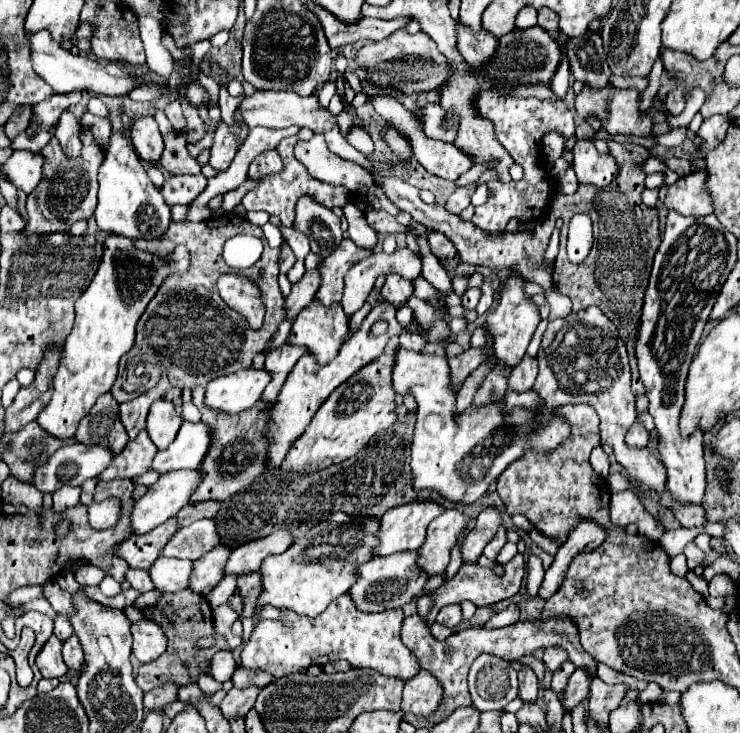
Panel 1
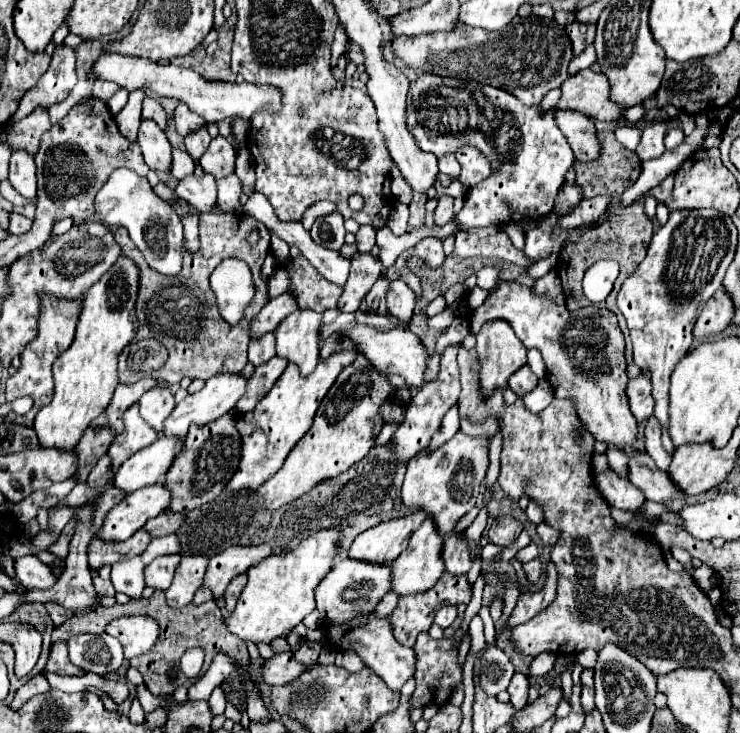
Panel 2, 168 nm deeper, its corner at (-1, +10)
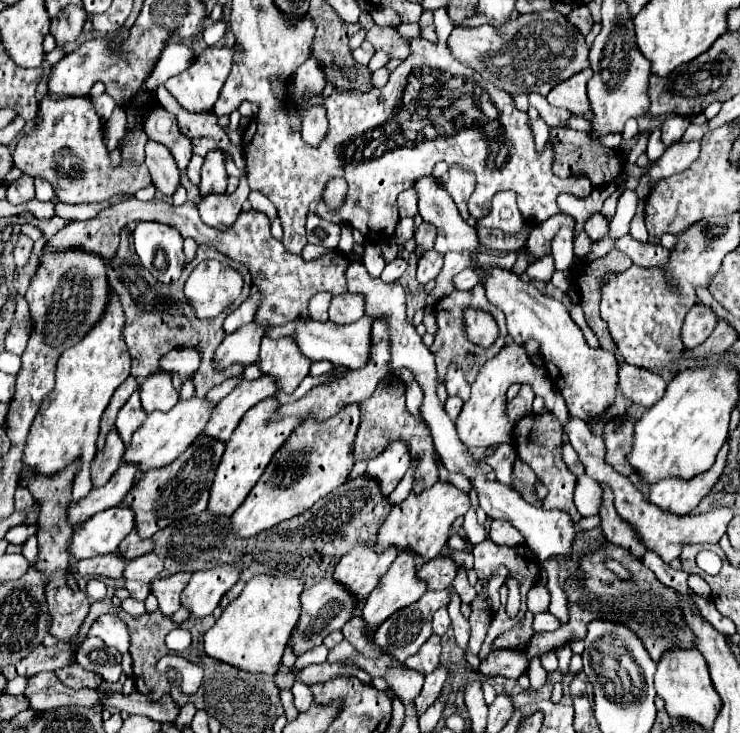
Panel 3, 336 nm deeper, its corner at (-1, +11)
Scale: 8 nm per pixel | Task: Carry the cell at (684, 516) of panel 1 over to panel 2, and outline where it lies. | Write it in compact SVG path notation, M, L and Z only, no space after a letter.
M635 450L629 458L629 482L643 490L647 500L665 502L669 498L681 498L681 490L669 480L667 472L655 468L651 456L643 450Z

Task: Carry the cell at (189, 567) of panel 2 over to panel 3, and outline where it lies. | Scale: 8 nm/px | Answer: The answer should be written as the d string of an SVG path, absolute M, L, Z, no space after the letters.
M183 571L183 573L175 573L171 577L153 581L151 591L159 599L159 609L163 615L171 617L181 607L181 591L189 583L191 575L193 575L191 571Z

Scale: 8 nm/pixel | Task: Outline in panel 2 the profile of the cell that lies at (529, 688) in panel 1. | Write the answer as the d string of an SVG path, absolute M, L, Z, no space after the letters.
M515 674L515 676L511 678L509 688L507 688L507 692L509 692L509 704L511 704L515 710L525 708L525 704L527 704L527 690L529 690L529 680L527 680L527 676Z

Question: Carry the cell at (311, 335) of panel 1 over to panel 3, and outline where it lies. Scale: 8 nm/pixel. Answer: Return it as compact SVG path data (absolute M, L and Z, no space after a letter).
M263 337L259 365L263 373L277 377L277 385L283 393L293 393L303 377L309 375L311 361L299 351L293 337Z

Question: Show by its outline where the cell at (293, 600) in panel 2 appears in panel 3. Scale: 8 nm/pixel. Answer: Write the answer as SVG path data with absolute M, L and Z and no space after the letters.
M255 575L247 581L243 593L229 603L217 623L205 633L205 653L213 659L241 667L251 673L273 675L281 663L283 649L301 615L301 593L305 581L301 577Z

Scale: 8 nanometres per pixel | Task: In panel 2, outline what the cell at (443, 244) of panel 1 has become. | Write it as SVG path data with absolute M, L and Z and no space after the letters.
M423 238L421 242L417 242L413 248L407 250L409 256L417 256L419 260L423 260L429 268L439 268L445 260L443 254L443 242L439 238Z

